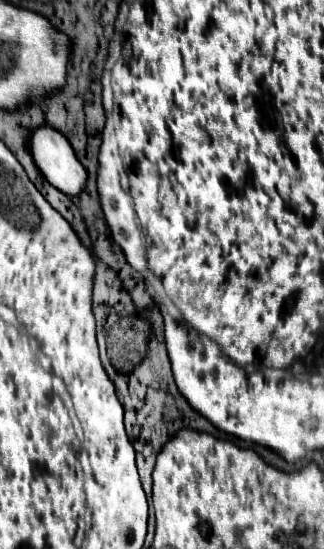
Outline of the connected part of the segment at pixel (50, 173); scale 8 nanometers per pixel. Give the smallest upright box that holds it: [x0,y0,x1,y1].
[28,126,86,198]

